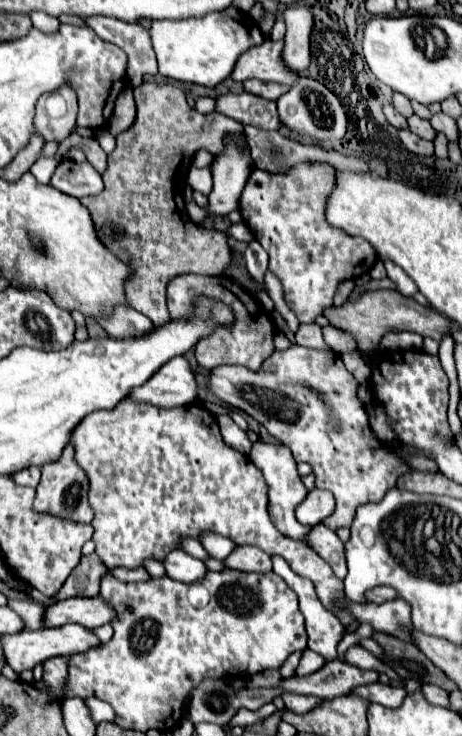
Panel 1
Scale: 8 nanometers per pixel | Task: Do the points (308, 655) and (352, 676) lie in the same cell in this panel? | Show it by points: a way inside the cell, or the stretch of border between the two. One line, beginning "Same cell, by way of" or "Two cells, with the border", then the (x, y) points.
Two cells, with the border (295, 675), (303, 677), (314, 674), (317, 670), (321, 670), (328, 661)

